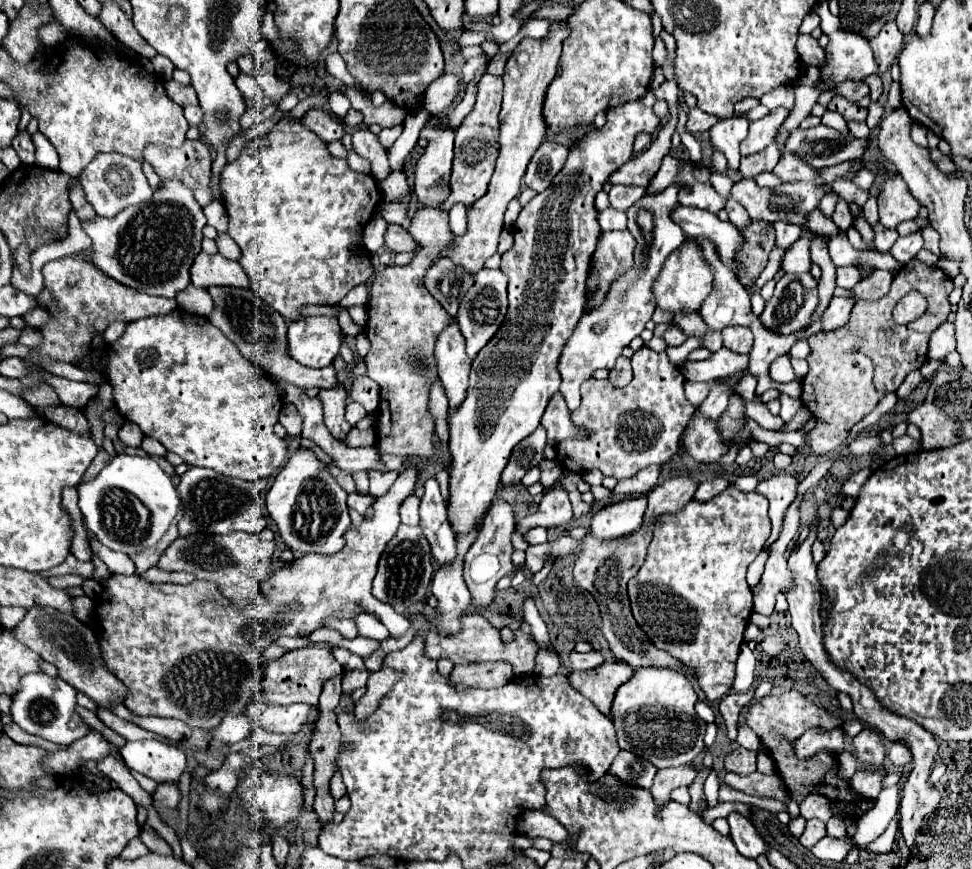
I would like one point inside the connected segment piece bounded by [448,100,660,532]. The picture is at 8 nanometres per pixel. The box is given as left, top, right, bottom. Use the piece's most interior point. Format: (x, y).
(512, 379)

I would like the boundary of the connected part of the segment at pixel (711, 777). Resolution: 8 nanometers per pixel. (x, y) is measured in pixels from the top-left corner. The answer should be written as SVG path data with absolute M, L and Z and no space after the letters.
M712 770L704 782L704 794L708 798L708 804L710 806L716 806L718 804L718 786L720 786L720 778L718 778L718 772Z

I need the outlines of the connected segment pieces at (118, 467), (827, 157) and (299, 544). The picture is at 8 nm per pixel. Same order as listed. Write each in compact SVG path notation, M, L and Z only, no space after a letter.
M114 456L94 480L78 486L78 496L88 530L110 550L128 556L156 548L180 506L170 476L150 456Z
M820 124L810 130L796 128L788 134L782 152L794 152L816 170L860 158L868 146L868 140L842 136L836 130Z
M300 448L274 478L266 496L266 510L282 532L284 544L296 554L334 554L344 546L344 532L350 526L346 492L328 474L324 464L310 452Z

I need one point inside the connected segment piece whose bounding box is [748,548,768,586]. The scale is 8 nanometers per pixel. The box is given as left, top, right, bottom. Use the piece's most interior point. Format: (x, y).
(755, 570)

